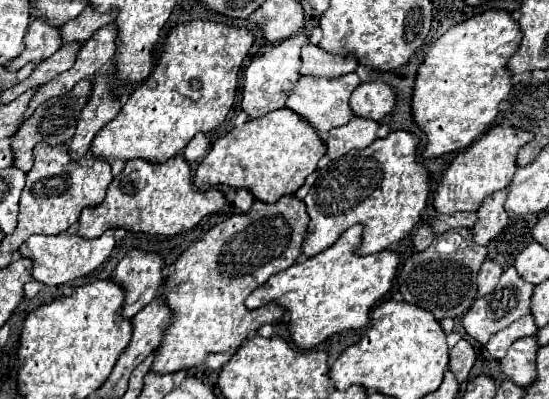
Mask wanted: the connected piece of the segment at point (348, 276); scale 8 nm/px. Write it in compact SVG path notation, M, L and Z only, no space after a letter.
M355 225L351 229L347 229L339 241L335 245L331 245L329 249L325 249L323 253L305 259L303 263L295 263L289 269L273 275L267 279L265 285L257 287L255 291L251 291L251 295L247 297L245 305L247 309L259 309L263 305L275 303L281 305L285 309L283 315L283 323L287 323L287 331L295 343L297 349L309 351L313 347L317 347L319 343L323 343L327 337L347 331L347 329L361 329L369 323L369 311L371 307L391 289L393 285L393 277L397 273L397 265L399 265L399 255L395 251L381 251L375 255L357 255L355 249L361 243L361 225Z

